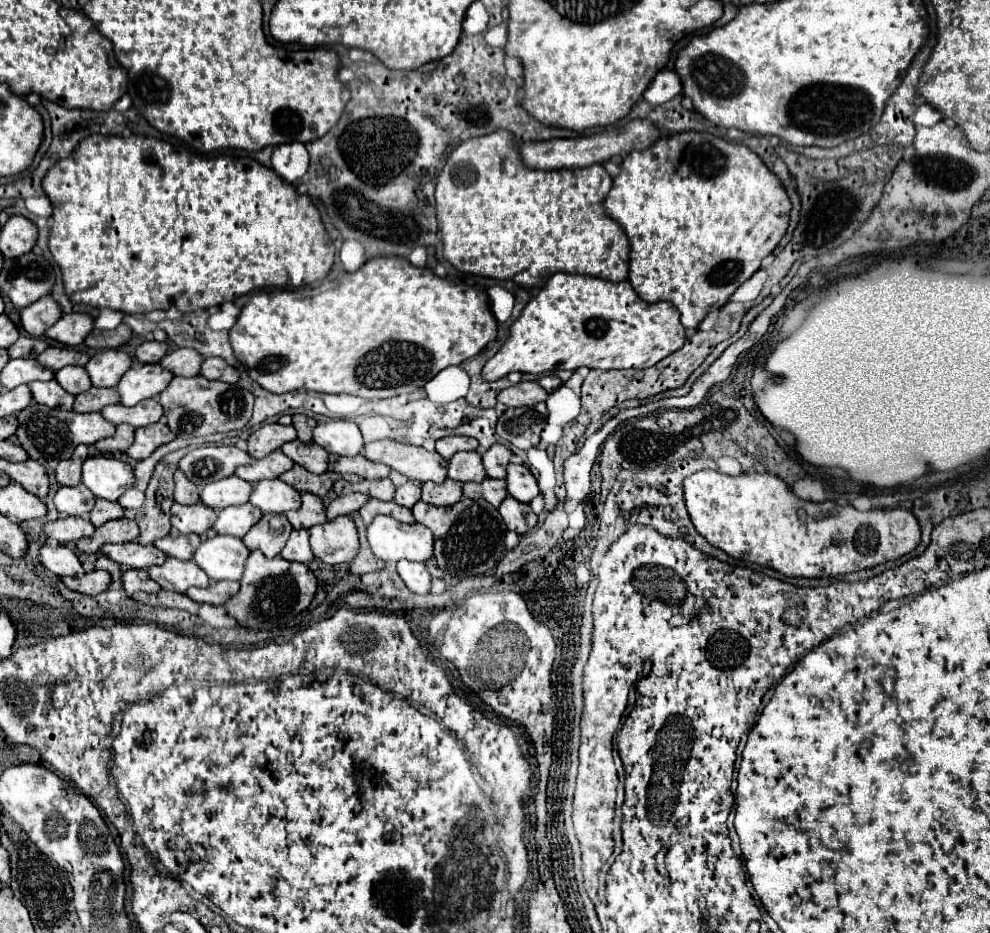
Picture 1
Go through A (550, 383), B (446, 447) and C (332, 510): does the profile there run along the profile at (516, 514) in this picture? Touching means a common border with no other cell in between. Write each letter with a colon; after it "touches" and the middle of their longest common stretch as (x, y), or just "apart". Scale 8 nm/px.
A: apart
B: apart
C: apart

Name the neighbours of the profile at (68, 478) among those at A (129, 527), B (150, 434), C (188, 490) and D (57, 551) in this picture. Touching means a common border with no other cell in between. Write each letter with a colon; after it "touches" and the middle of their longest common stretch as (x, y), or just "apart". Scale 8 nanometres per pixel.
A: apart
B: apart
C: apart
D: apart

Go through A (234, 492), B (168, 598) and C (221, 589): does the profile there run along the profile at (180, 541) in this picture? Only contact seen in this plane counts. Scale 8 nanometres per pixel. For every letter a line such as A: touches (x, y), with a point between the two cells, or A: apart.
A: apart
B: apart
C: apart

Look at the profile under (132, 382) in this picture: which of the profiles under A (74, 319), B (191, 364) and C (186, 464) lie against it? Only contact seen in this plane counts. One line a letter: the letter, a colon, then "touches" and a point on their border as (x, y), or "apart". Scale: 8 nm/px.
A: apart
B: touches (166, 369)
C: apart

